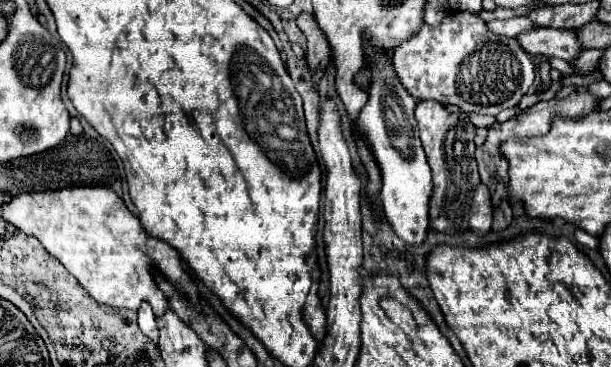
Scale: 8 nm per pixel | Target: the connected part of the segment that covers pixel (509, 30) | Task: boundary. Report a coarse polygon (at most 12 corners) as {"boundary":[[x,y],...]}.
{"boundary":[[525,17],[489,21],[489,31],[505,37],[517,37],[523,29],[533,29]]}

